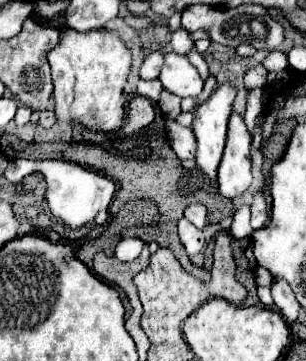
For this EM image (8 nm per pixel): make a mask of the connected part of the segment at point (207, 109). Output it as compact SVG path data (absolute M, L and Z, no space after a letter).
M229 83L217 87L213 95L193 113L193 133L197 137L195 161L197 167L209 177L211 183L217 183L217 167L221 163L227 121L231 115L231 105L235 99L235 91Z

